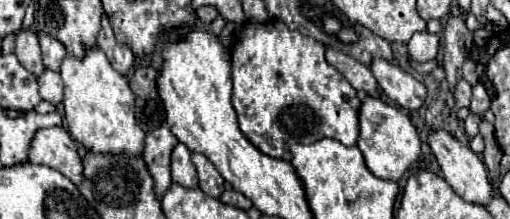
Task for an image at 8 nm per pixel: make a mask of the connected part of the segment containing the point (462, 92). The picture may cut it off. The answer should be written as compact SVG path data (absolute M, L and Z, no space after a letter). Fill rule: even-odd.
M460 79L456 89L454 89L454 101L456 101L456 107L462 109L462 107L468 107L470 103L470 83L466 79Z

